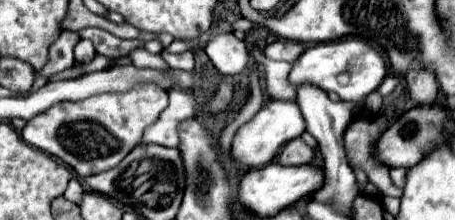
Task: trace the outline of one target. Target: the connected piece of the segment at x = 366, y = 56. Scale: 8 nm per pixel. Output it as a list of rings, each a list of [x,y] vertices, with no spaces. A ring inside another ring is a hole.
[[[341,39],[335,43],[319,43],[307,47],[293,63],[289,83],[293,87],[307,83],[323,89],[325,93],[333,91],[343,101],[361,101],[379,87],[385,73],[387,73],[387,61],[371,45],[359,39]]]

